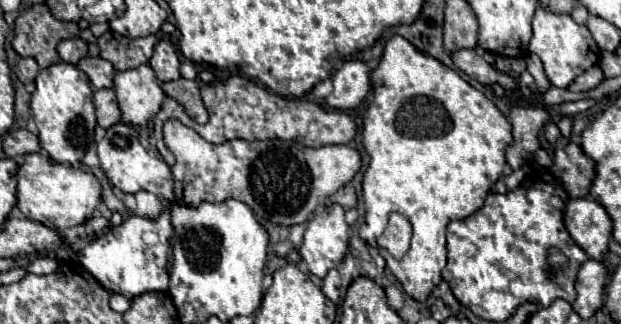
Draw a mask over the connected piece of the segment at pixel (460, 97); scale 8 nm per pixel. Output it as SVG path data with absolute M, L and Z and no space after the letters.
M392 36L386 42L384 54L372 70L370 80L372 102L366 108L362 130L362 144L370 156L370 164L362 180L366 222L360 226L360 238L372 244L372 238L378 238L386 228L390 212L404 214L414 228L412 246L402 260L384 260L410 298L426 300L430 290L442 280L438 272L446 266L446 226L452 220L468 218L484 204L490 186L500 178L506 164L504 148L512 142L512 126L482 92L472 88L454 70L416 50L416 46L402 36Z

